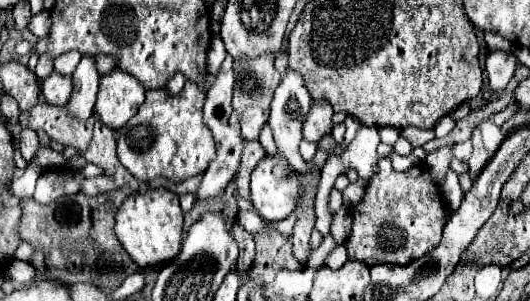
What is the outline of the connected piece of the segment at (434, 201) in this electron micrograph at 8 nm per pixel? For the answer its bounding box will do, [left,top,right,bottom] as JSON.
[345,157,447,267]

